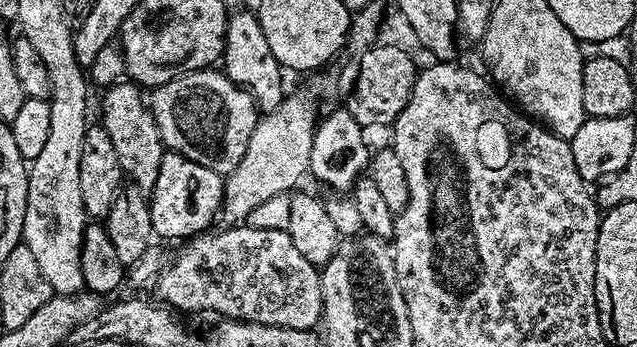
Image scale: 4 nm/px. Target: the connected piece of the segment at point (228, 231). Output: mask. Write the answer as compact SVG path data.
M240 223L234 227L220 228L220 233L216 231L208 231L200 233L188 240L187 245L175 258L171 261L171 266L164 268L160 272L157 280L154 282L153 288L159 292L158 300L162 304L178 311L180 314L187 313L219 313L220 318L230 319L232 321L252 321L261 325L272 325L273 327L289 327L290 329L310 329L314 330L323 319L323 279L320 270L313 263L309 263L309 259L305 259L305 255L301 255L301 251L297 251L297 247L293 247L293 239L287 233L286 229L258 229L246 223Z

